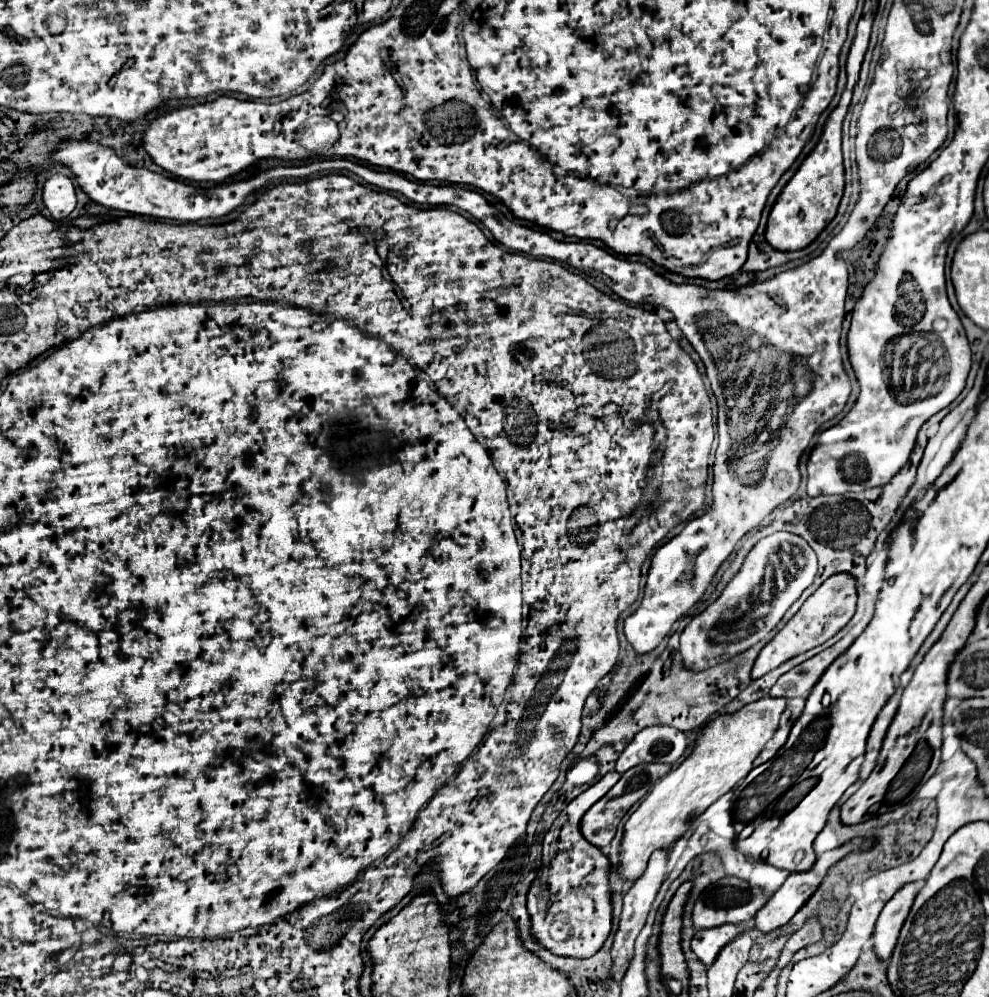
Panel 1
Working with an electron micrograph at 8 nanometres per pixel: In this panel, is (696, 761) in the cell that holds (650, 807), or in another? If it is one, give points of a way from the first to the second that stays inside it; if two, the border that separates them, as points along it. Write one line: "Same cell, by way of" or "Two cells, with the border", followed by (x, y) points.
Same cell, by way of (672, 801)

